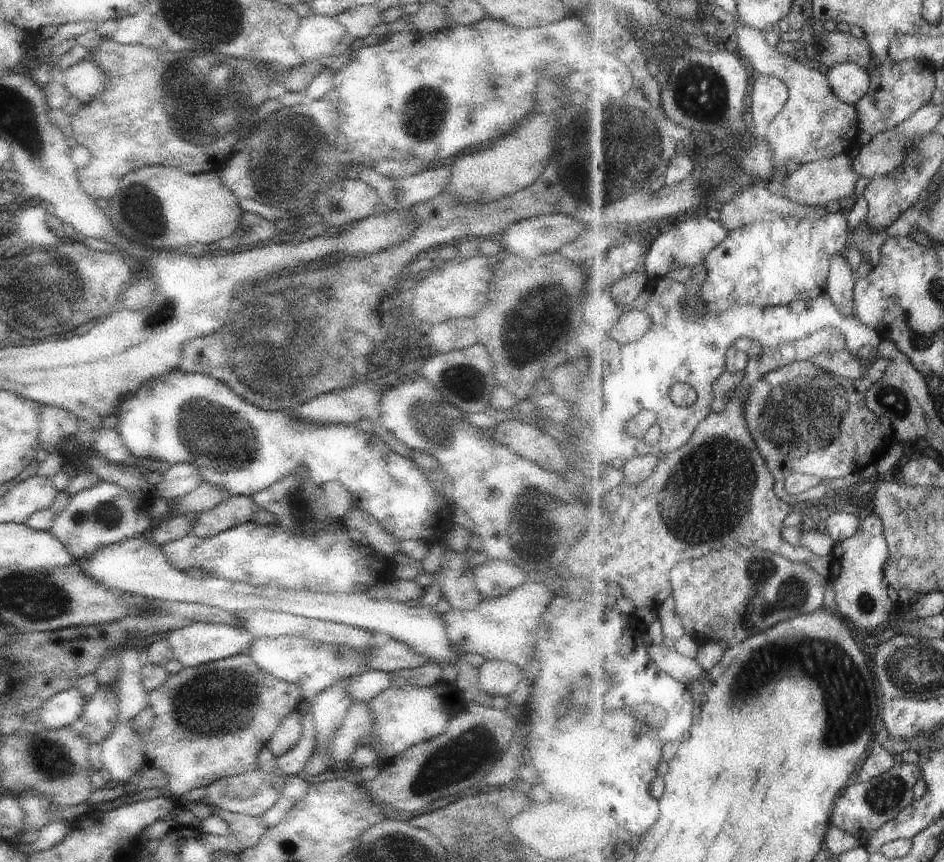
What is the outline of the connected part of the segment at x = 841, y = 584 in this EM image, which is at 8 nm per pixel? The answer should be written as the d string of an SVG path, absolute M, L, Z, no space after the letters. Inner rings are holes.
M876 512L861 518L858 532L840 541L832 555L830 580L836 589L839 610L864 639L870 638L872 631L884 626L886 622L890 624L899 606L890 598L891 584L885 573L890 557L891 548L885 535L885 524Z

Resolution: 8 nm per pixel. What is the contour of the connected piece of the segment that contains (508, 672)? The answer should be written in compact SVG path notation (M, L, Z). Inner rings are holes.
M490 659L484 661L478 674L479 688L484 694L491 697L498 695L509 697L517 689L526 671L521 671L515 664Z

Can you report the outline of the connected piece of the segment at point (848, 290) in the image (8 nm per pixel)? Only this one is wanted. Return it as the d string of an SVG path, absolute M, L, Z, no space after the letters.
M834 253L830 264L832 268L826 294L830 295L843 313L848 316L856 315L855 287L859 281L856 268L850 264L844 253Z

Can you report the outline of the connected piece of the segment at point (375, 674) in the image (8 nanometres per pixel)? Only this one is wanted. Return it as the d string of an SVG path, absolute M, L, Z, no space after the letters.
M379 669L353 677L345 684L352 703L368 704L391 685L389 673Z

